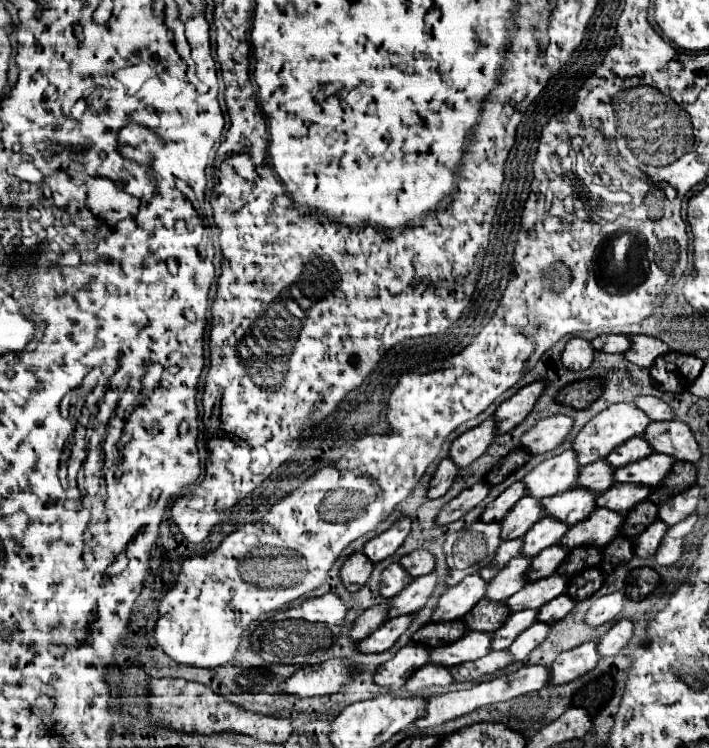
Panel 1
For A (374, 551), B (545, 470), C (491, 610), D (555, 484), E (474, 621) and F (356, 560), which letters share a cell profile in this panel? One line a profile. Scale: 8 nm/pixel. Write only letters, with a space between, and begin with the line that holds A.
A
B D
C E
F

